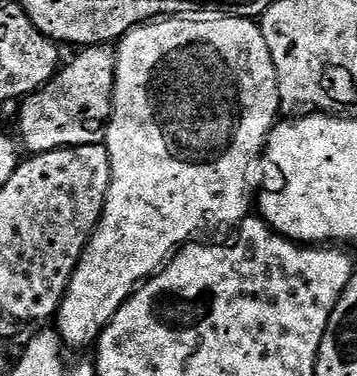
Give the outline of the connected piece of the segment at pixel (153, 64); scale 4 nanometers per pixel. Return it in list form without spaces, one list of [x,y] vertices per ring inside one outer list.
[[[161,17],[139,27],[133,27],[118,43],[116,89],[113,98],[112,117],[108,120],[106,140],[112,166],[112,184],[108,190],[100,224],[96,226],[92,240],[86,245],[80,263],[74,269],[74,277],[70,281],[68,292],[65,293],[64,300],[60,302],[60,310],[54,316],[54,327],[60,333],[60,342],[68,349],[88,346],[91,348],[99,340],[106,325],[110,325],[118,309],[122,309],[124,302],[134,294],[136,288],[152,278],[185,243],[199,236],[196,234],[207,223],[239,225],[249,218],[251,211],[248,210],[251,207],[253,210],[254,195],[252,199],[252,183],[248,178],[252,175],[252,166],[255,165],[256,158],[259,155],[261,158],[265,154],[268,135],[282,115],[280,82],[270,55],[270,45],[266,43],[266,37],[256,19],[239,17]]]

